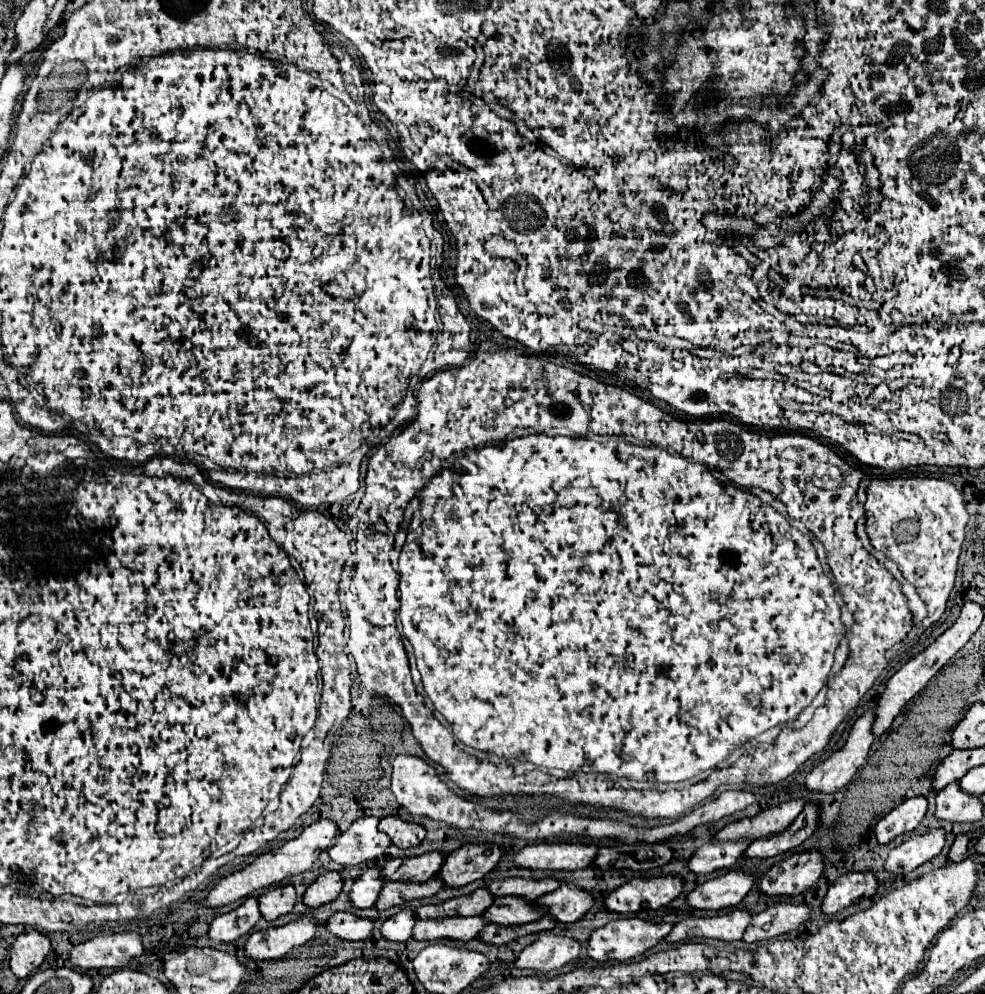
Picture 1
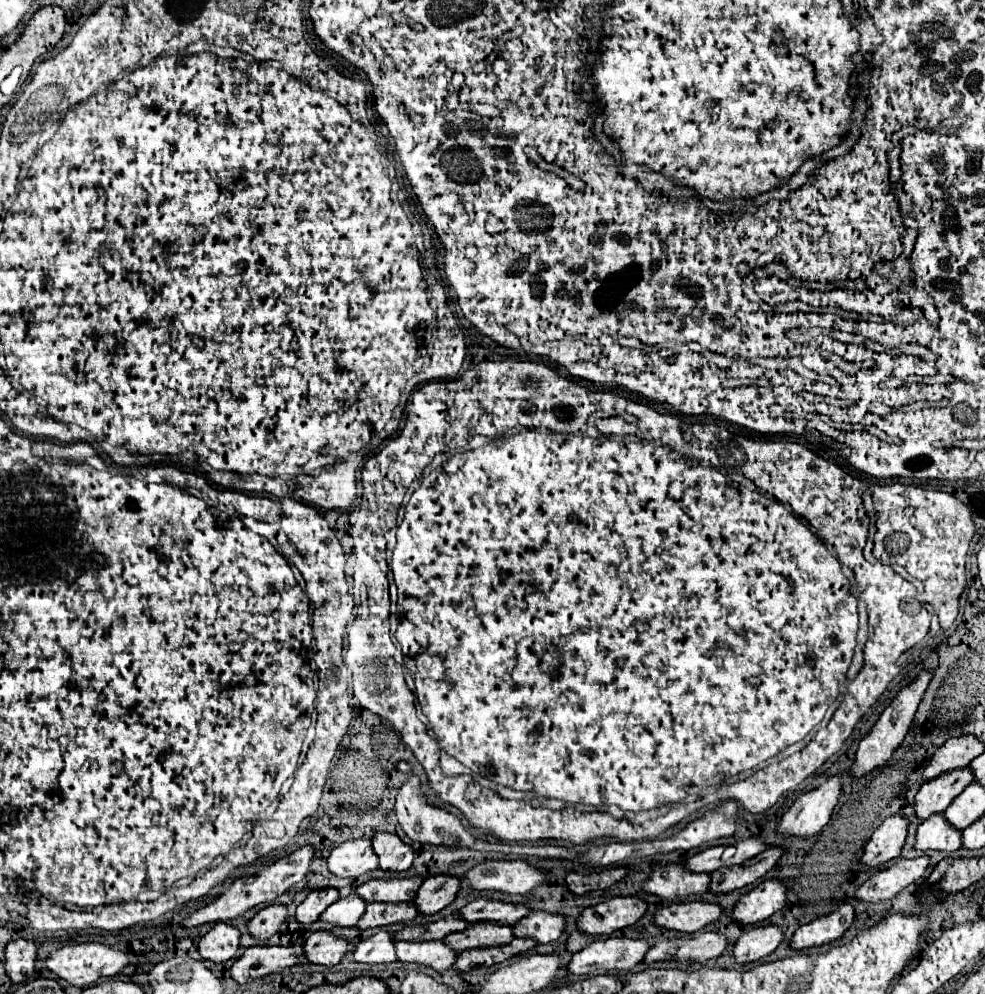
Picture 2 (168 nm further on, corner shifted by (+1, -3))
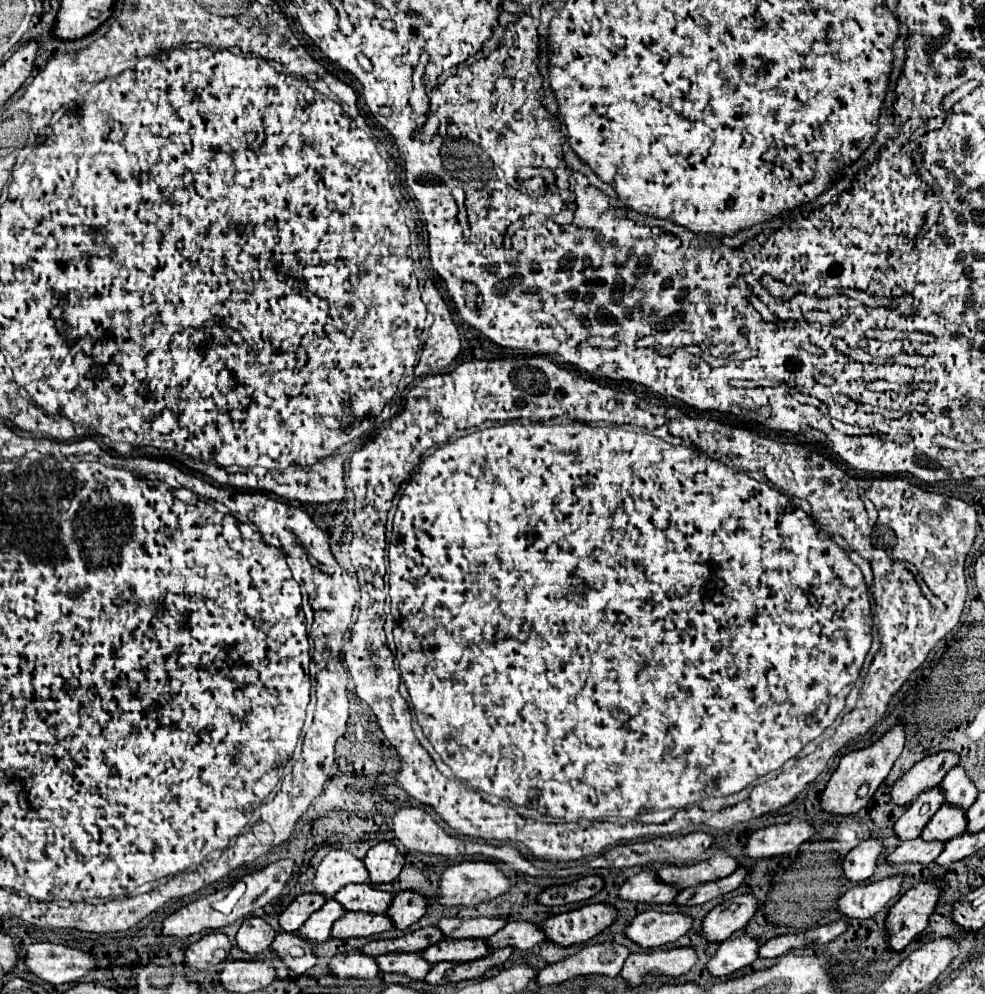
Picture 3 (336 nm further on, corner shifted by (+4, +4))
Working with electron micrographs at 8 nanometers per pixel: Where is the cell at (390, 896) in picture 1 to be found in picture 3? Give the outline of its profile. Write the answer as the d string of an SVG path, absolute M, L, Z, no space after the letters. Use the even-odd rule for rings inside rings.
M344 913L332 927L332 939L350 939L350 937L372 937L384 933L392 927L392 921L386 915L370 913Z

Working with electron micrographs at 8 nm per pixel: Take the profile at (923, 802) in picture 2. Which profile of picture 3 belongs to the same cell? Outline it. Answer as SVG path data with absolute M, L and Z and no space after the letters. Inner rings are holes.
M938 787L924 791L906 811L904 815L894 823L894 833L900 841L916 839L920 837L924 825L932 819L932 815L942 805L942 791Z

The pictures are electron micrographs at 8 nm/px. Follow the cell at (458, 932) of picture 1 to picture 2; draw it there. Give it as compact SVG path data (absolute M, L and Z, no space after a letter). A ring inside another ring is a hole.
M399 940L395 948L397 948L397 960L427 964L433 966L435 970L451 968L459 956L457 952L451 952L451 948L443 944L443 940L423 940L423 942Z

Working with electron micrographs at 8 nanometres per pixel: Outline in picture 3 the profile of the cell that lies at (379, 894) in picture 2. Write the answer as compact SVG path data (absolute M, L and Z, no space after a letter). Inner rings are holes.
M346 885L334 897L346 911L360 911L360 913L386 913L392 893L374 889L370 885Z

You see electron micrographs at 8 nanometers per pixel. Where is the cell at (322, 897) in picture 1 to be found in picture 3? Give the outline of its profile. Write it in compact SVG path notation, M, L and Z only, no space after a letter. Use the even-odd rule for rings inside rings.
M306 893L306 895L300 895L296 897L280 915L278 923L280 923L280 929L286 931L286 933L294 933L296 929L300 929L306 919L318 911L320 907L324 905L324 897L318 895L318 893Z

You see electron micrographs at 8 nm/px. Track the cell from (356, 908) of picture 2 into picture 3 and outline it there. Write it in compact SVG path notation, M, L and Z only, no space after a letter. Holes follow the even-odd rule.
M334 899L326 901L316 913L310 915L310 919L298 929L300 939L306 939L310 943L310 947L316 947L320 943L324 943L330 937L330 929L334 925L334 921L338 921L344 915L344 909L340 903L336 903Z

